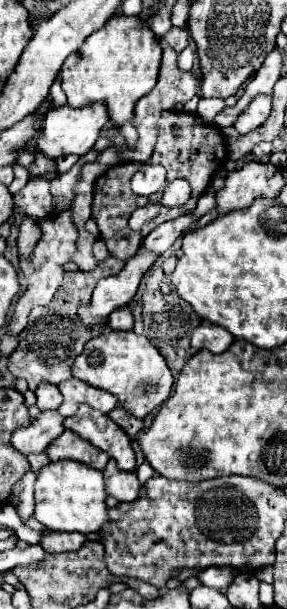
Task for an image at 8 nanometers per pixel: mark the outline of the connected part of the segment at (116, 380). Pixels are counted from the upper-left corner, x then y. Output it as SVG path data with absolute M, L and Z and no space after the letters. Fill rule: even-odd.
M104 331L98 337L92 337L82 355L76 357L72 375L92 387L116 395L118 405L138 419L144 419L148 413L158 409L168 399L174 383L172 373L158 349L144 335L136 335L134 331Z

